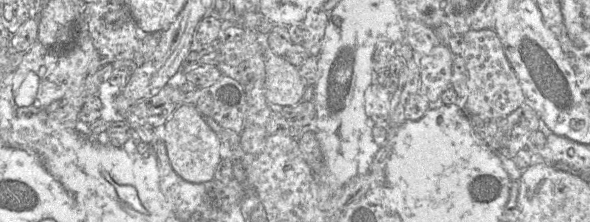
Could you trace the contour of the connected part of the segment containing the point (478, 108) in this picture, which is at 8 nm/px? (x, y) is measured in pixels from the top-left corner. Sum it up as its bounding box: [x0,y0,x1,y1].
[463,29,526,121]

